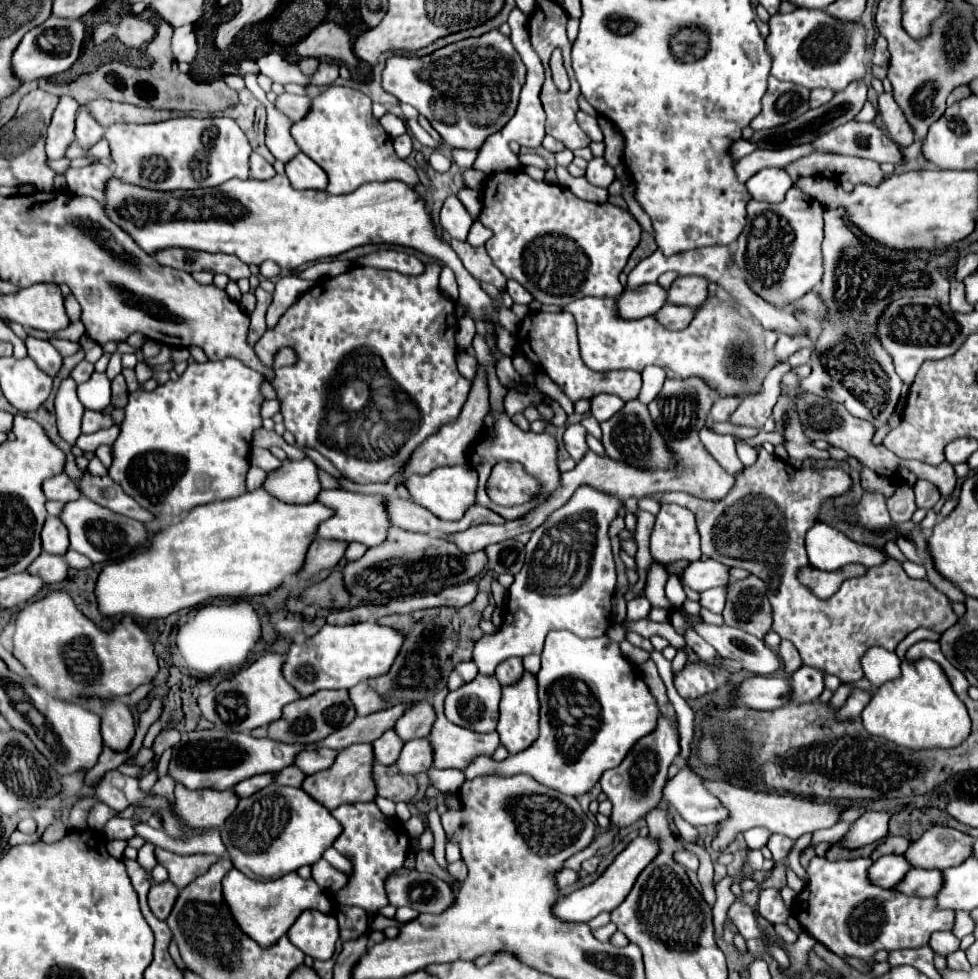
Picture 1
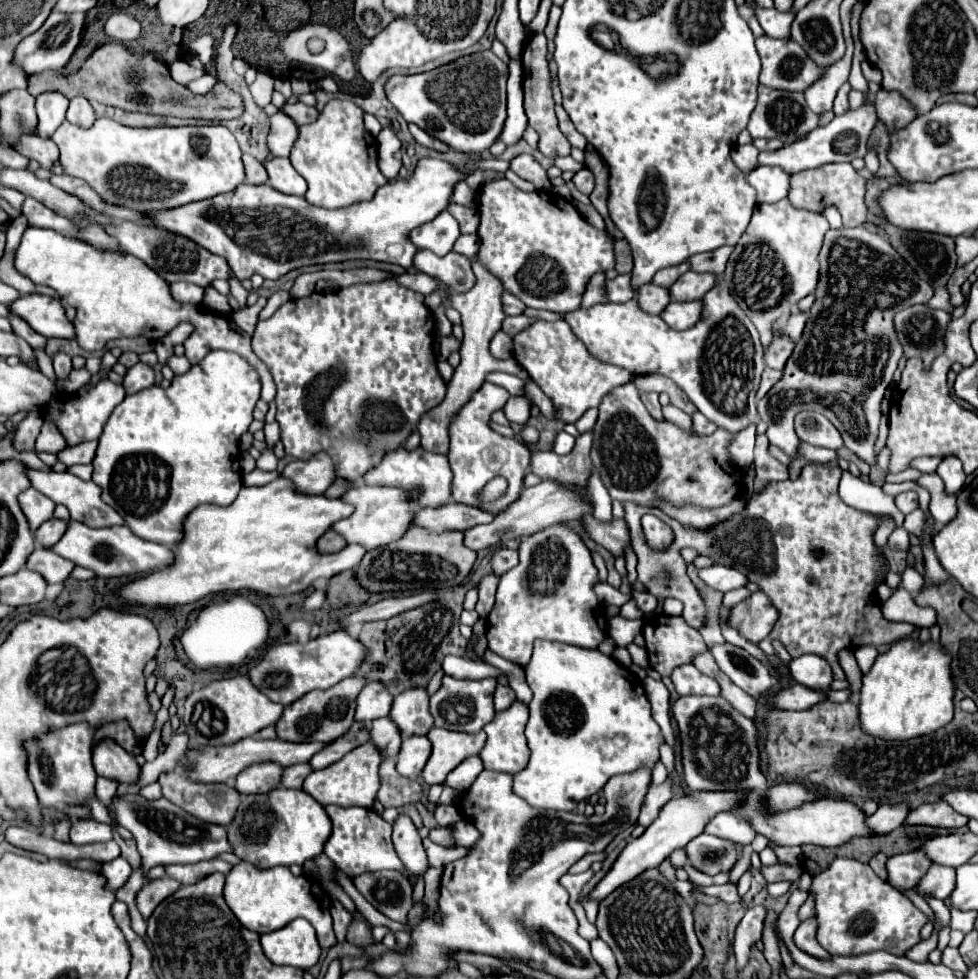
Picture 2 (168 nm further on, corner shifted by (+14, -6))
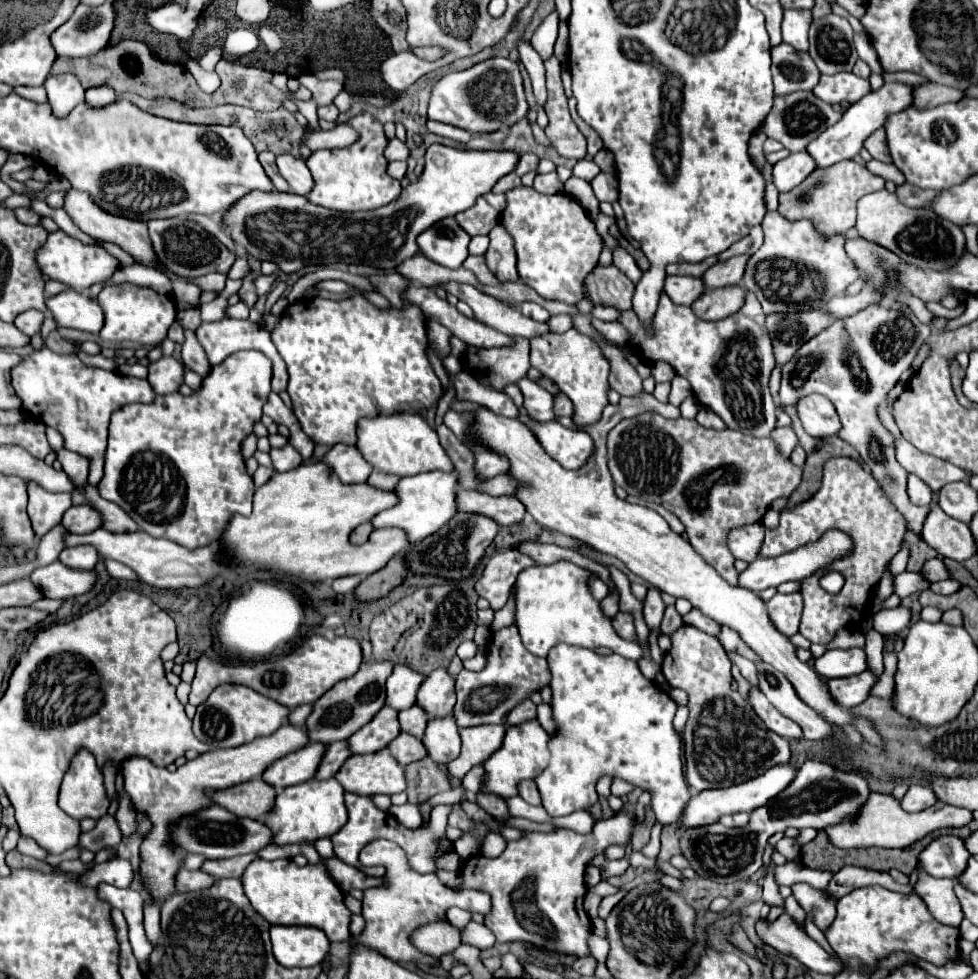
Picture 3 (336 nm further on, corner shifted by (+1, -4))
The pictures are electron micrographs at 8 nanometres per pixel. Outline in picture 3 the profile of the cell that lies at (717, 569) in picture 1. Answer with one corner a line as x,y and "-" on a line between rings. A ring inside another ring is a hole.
827,530
819,540
809,542
793,552
787,552
787,554
777,556
777,558
757,558
755,562
749,564
749,568
745,572
741,572
739,586
745,586
749,590
759,592
759,590
765,590
769,586
779,586
779,584
789,582
789,580
803,580
803,578
809,578
811,574
815,574
817,570
829,568
835,560
845,558
847,554
851,554
851,550
853,550
853,540
849,534
845,534
843,530

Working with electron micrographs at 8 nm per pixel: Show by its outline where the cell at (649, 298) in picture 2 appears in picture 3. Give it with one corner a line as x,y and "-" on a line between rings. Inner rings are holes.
667,276
665,278
665,292
675,304
691,306
701,294
705,286
701,278
693,276

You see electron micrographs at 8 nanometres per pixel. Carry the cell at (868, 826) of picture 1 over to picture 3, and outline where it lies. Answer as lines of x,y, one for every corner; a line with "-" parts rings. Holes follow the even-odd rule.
913,784
909,788
909,792
905,794
905,798
901,800
901,806
907,810
907,812
919,812
919,810
925,810
929,806
933,806
937,802
935,798
935,792
927,786
919,786
919,784

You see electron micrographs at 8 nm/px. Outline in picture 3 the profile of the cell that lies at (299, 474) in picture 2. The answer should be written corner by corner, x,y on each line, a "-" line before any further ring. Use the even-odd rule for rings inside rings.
335,444
323,462
335,470
341,482
365,482
373,472
371,464
363,458
363,454
359,454
359,448
349,444

